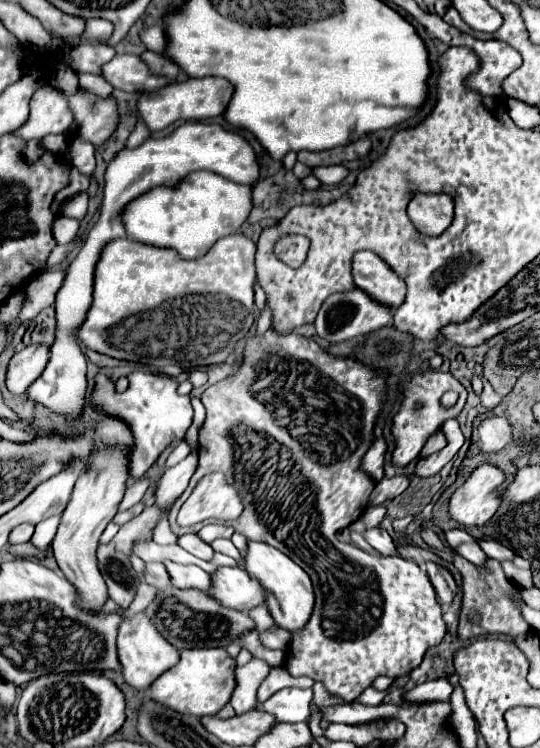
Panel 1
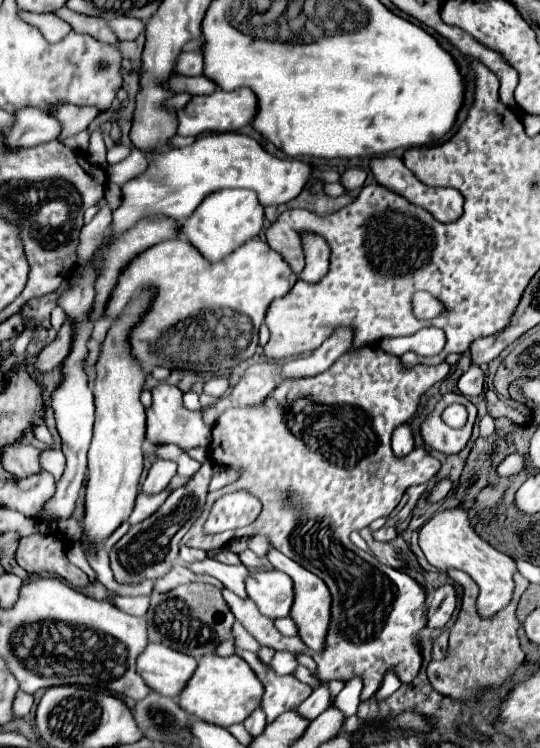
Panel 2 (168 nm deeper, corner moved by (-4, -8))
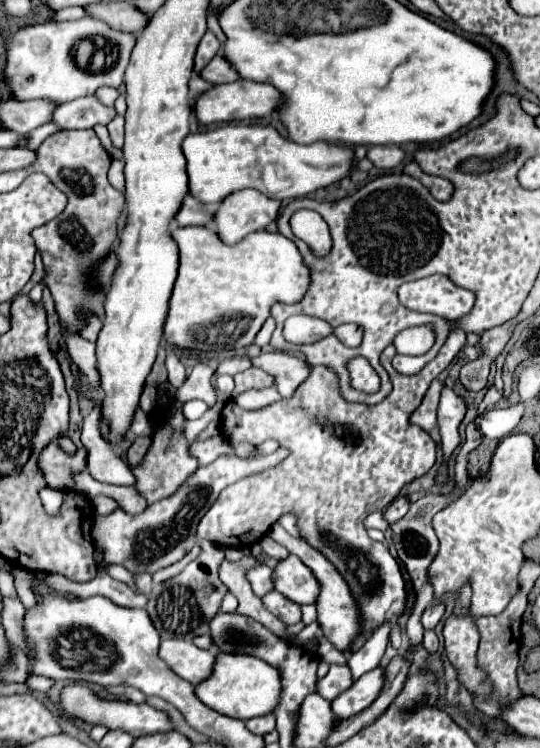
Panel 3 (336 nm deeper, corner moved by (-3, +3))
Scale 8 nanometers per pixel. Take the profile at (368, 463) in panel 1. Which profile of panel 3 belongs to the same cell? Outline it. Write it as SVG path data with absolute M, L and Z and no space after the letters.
M438 379L432 381L428 393L424 395L424 401L420 403L420 407L416 407L410 413L410 423L422 427L424 431L430 431L436 425L436 413L438 413L438 401L440 401L440 391L442 391L442 383Z

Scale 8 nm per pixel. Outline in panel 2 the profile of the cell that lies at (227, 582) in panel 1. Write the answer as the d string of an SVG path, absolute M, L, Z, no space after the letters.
M257 570L247 578L247 594L259 612L271 618L285 618L293 606L293 580L281 570Z

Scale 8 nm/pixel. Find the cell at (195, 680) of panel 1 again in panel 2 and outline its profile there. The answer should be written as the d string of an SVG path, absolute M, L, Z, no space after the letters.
M207 654L199 660L195 676L187 682L187 688L181 692L179 706L199 720L219 726L231 726L243 722L253 710L261 708L261 696L263 684L243 658L239 658L237 654L229 658Z

